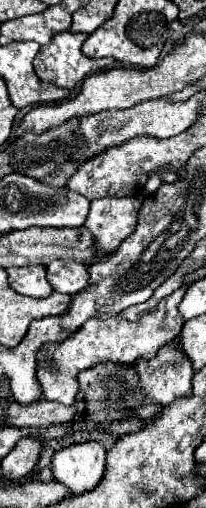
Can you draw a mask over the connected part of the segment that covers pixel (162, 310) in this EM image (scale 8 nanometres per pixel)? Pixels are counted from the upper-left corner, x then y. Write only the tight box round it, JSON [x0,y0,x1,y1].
[37,287,185,405]

